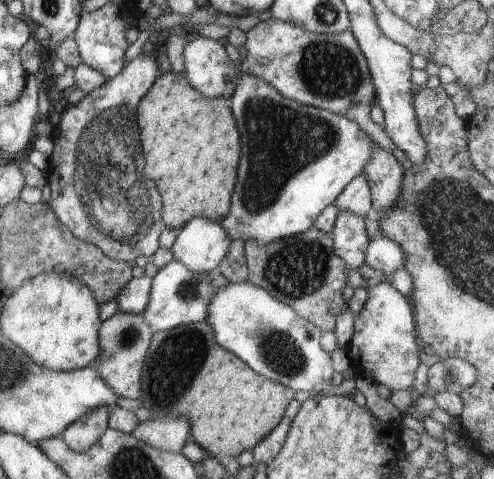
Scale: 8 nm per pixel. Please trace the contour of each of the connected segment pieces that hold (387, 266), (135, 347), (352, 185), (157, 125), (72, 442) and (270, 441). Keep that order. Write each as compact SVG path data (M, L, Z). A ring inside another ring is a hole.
M384 236L371 240L365 257L367 266L390 276L396 270L405 269L406 262L407 257L400 244Z
M120 309L112 318L102 322L98 332L100 353L94 362L100 377L120 397L140 399L143 365L146 361L151 337L154 334L142 313L123 312Z
M367 177L354 178L334 202L339 211L349 211L360 217L372 215L371 189Z
M171 71L161 73L148 93L142 98L137 109L141 146L145 157L146 178L154 180L160 192L164 225L173 230L180 230L195 217L208 217L219 223L228 216L231 199L236 186L238 172L238 154L240 154L240 134L232 110L226 106L228 100L204 97L195 90L185 74Z
M95 409L90 415L70 424L61 435L67 448L82 453L94 447L109 429L109 414L110 409Z
M293 399L292 402L288 404L280 424L264 437L263 440L260 440L259 444L256 444L255 447L251 449L251 452L254 454L254 459L257 462L267 463L277 456L277 453L280 452L286 441L292 420L294 420L300 408L301 405Z

